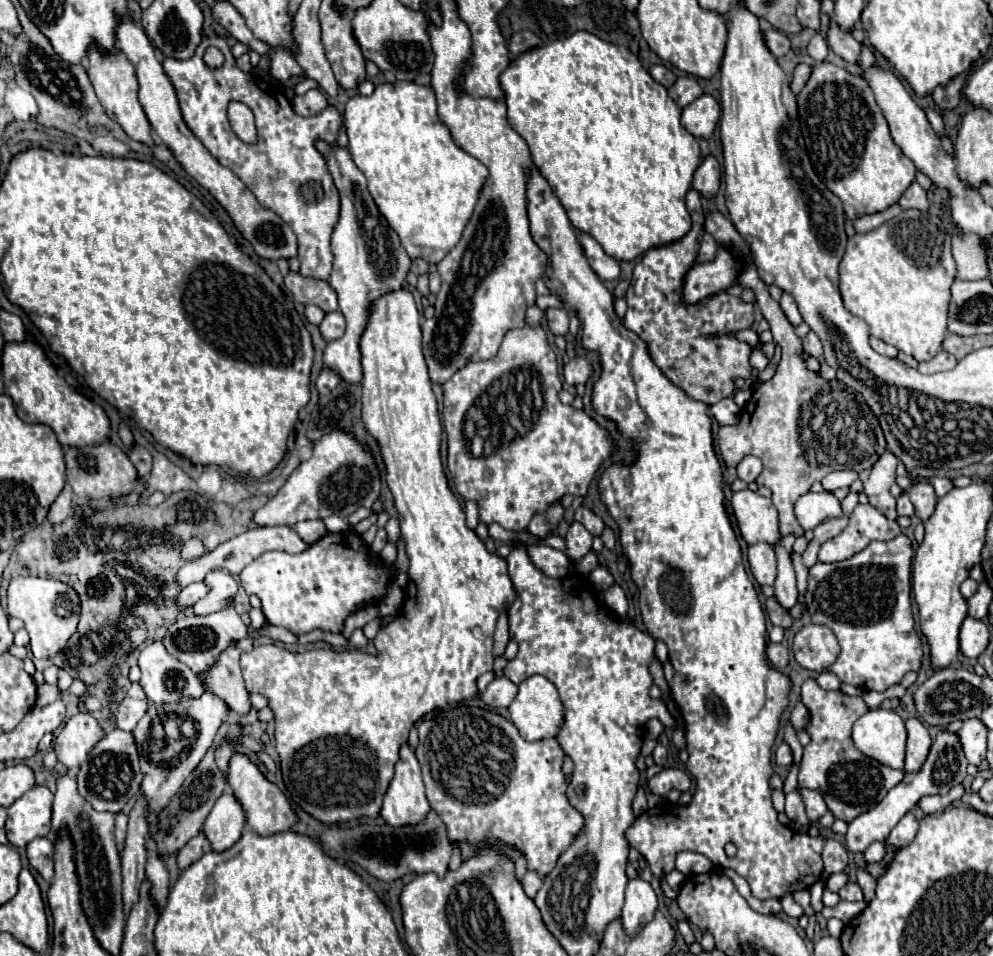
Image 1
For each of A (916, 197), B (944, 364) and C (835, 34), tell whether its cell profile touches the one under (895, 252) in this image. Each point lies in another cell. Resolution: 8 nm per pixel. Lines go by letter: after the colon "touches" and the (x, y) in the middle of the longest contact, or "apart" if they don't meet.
A: touches (917, 209)
B: touches (930, 358)
C: apart

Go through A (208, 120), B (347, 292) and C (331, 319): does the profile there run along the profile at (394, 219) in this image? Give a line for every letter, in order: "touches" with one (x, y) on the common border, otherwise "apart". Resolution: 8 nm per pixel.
A: touches (342, 120)
B: touches (376, 204)
C: apart

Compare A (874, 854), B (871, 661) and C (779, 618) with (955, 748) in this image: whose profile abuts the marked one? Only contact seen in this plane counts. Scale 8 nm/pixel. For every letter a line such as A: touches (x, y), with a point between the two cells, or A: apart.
A: touches (871, 843)
B: apart
C: apart

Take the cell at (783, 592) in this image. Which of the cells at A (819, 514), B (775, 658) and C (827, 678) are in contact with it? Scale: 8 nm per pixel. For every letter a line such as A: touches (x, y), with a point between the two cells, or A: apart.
A: apart
B: apart
C: apart

